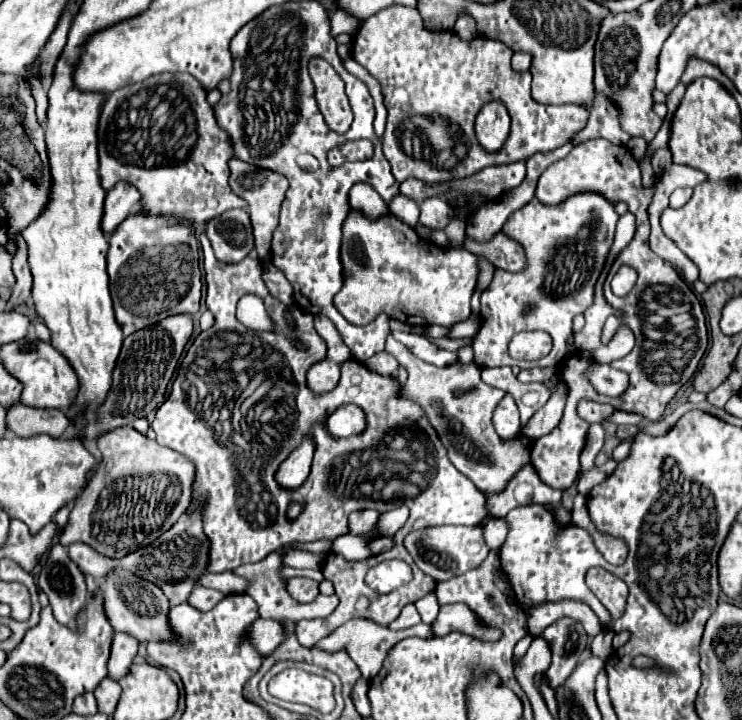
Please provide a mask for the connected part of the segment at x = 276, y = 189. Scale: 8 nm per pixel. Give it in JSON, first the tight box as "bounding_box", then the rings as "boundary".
{"bounding_box":[229,159,289,261],"boundary":[[[231,159],[229,167],[231,167],[229,185],[231,185],[233,193],[243,197],[245,201],[249,201],[249,211],[247,213],[249,213],[251,223],[253,223],[255,249],[259,253],[259,259],[265,261],[271,253],[271,237],[273,237],[273,231],[279,225],[279,211],[281,211],[281,203],[285,199],[285,191],[289,189],[289,181],[281,173],[255,167],[255,165],[249,165],[249,163],[239,161],[239,159]]]}

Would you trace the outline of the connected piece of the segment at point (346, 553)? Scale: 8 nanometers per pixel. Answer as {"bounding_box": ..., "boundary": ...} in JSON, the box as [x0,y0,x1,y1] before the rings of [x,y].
{"bounding_box":[331,535,371,561],"boundary":[[[341,535],[331,543],[331,553],[345,557],[347,561],[363,561],[371,557],[369,547],[365,545],[365,537],[355,535]]]}

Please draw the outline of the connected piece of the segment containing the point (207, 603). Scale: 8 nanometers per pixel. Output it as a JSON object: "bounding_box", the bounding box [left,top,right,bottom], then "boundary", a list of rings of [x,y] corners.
{"bounding_box":[187,587,225,613],"boundary":[[[195,587],[193,589],[193,593],[189,595],[189,599],[187,599],[187,603],[191,605],[191,607],[195,607],[195,609],[199,609],[199,611],[203,611],[203,613],[207,613],[207,611],[211,611],[221,599],[223,599],[225,595],[221,593],[221,591],[217,591],[217,589],[207,589],[207,587]]]}

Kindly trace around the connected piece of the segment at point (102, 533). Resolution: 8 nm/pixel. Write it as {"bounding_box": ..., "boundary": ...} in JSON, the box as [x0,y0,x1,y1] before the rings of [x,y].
{"bounding_box":[59,425,193,559],"boundary":[[[131,425],[103,433],[97,439],[97,447],[101,451],[101,461],[77,499],[59,543],[63,547],[85,543],[105,557],[119,559],[153,543],[185,513],[183,495],[189,505],[193,463],[181,457],[181,453],[147,439]]]}

